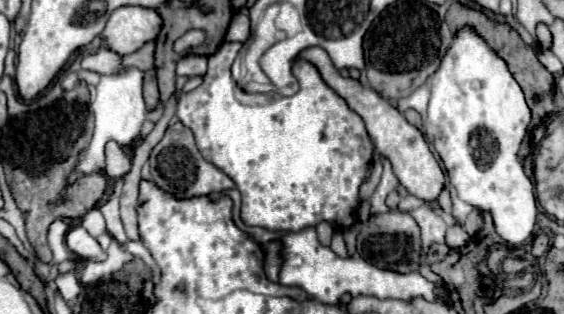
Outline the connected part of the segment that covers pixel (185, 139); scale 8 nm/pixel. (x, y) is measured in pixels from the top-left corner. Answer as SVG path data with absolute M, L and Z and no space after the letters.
M174 123L168 127L164 139L152 149L150 153L150 179L162 189L172 193L178 199L192 199L192 197L202 197L212 191L224 191L232 189L234 181L218 171L212 163L208 163L194 141L194 135L188 127L182 127L182 123Z

